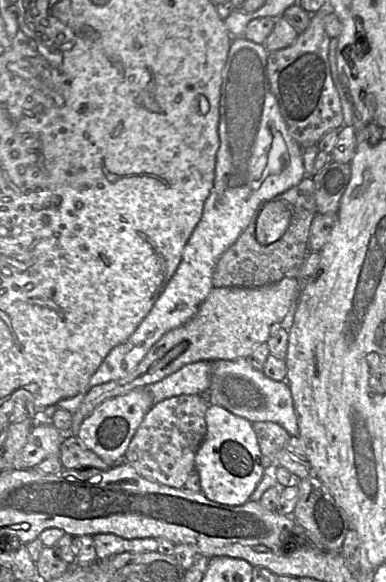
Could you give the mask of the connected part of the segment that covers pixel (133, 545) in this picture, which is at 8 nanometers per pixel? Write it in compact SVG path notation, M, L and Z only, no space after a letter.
M102 533L93 536L97 559L123 552L156 552L158 542L154 538L125 539L115 534Z

